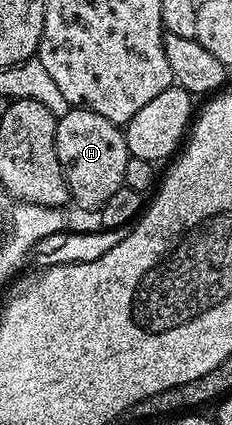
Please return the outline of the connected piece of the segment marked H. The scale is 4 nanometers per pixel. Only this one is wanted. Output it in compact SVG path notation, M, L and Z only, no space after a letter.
M85 107L68 110L57 120L55 145L59 165L69 186L69 198L83 210L100 212L101 206L115 194L115 189L125 186L123 168L130 156L128 143L124 130L107 117Z

